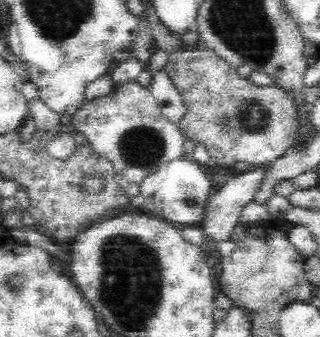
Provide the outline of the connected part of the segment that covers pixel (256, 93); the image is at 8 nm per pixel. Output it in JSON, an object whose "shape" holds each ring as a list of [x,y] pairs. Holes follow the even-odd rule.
{"shape":[[[186,47],[184,51],[170,55],[164,73],[168,73],[172,85],[176,87],[176,91],[180,91],[180,97],[186,105],[186,117],[178,125],[178,129],[186,135],[188,141],[192,139],[196,143],[204,143],[210,159],[216,165],[234,167],[236,163],[248,163],[256,169],[272,167],[278,159],[286,157],[288,153],[294,153],[296,147],[298,151],[304,147],[296,97],[278,87],[256,87],[250,79],[242,79],[236,67],[226,63],[218,53],[200,47]],[[224,121],[228,121],[230,125],[224,127]]]}

